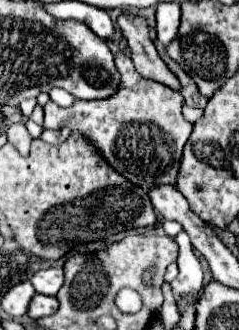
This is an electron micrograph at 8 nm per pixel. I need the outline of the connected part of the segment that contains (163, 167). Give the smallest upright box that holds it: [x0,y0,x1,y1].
[43,53,193,191]

